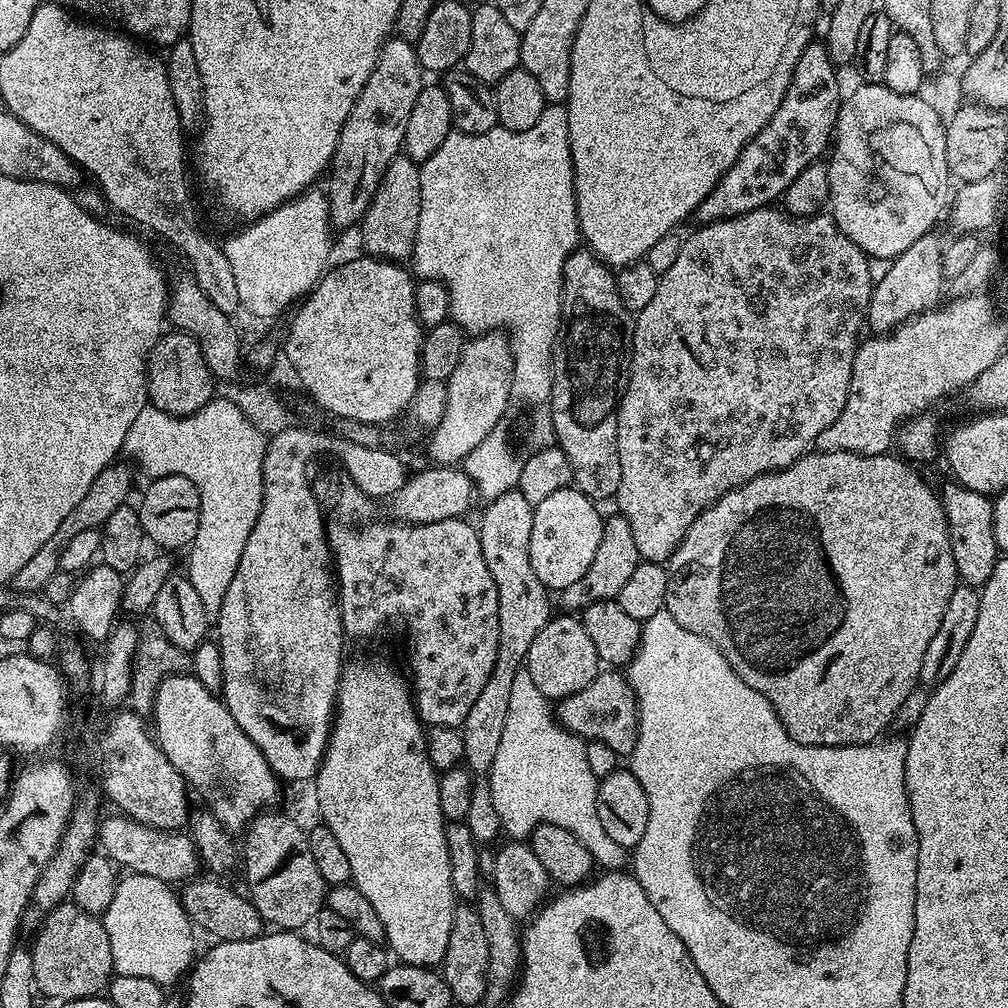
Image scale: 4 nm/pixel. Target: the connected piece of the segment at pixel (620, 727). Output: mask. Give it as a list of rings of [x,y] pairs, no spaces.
[[[601,670],[578,694],[570,694],[565,700],[559,701],[558,719],[560,725],[568,732],[572,732],[581,740],[601,740],[610,750],[616,752],[617,757],[631,757],[638,730],[640,729],[640,711],[636,705],[636,695],[627,679],[620,676],[616,670]]]

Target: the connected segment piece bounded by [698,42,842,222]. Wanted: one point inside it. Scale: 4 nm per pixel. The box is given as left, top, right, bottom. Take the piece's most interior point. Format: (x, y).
(804, 123)

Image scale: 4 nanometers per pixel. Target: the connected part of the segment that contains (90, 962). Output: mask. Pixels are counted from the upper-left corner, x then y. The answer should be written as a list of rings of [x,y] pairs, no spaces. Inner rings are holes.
[[[63,902],[49,912],[43,913],[41,920],[44,921],[40,924],[40,933],[37,934],[36,941],[30,944],[34,962],[35,991],[57,1002],[101,995],[114,975],[110,944],[106,938],[103,919],[99,915],[87,913],[73,902]]]

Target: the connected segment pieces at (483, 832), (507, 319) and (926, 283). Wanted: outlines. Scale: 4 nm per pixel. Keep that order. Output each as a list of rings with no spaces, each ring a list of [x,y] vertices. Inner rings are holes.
[[[513,490],[487,501],[486,507],[488,509],[478,523],[478,531],[482,542],[482,558],[486,558],[494,586],[498,586],[498,658],[496,668],[490,674],[490,682],[486,682],[482,694],[478,694],[474,707],[470,709],[470,714],[466,714],[462,725],[463,763],[473,777],[480,778],[472,785],[466,822],[470,826],[470,834],[474,834],[477,845],[480,846],[490,843],[502,832],[498,810],[494,810],[490,786],[484,777],[494,766],[494,754],[498,754],[498,745],[502,743],[502,729],[506,726],[506,709],[510,703],[510,682],[525,663],[530,642],[534,642],[538,630],[542,630],[542,626],[546,626],[546,622],[554,615],[552,604],[548,601],[549,589],[538,582],[538,574],[534,574],[534,566],[530,566],[533,504],[526,502],[520,491]]]
[[[548,104],[545,107],[542,118],[530,130],[515,132],[509,128],[494,127],[486,133],[464,133],[453,130],[420,165],[420,177],[422,178],[422,214],[418,218],[418,234],[416,245],[410,257],[411,267],[415,275],[423,280],[439,280],[445,285],[449,294],[448,315],[451,323],[457,324],[468,334],[481,334],[503,330],[511,345],[513,358],[512,385],[509,390],[509,398],[513,405],[520,408],[536,408],[532,412],[534,420],[532,424],[533,445],[544,446],[553,439],[551,419],[542,418],[540,407],[547,405],[552,398],[552,351],[556,348],[556,342],[562,327],[560,314],[560,295],[562,294],[562,282],[564,281],[564,263],[568,255],[576,251],[578,241],[581,239],[580,223],[576,217],[576,187],[574,186],[574,173],[572,170],[572,155],[570,154],[570,138],[568,137],[568,109],[564,104]]]
[[[936,234],[918,238],[914,246],[906,246],[902,254],[898,254],[887,265],[884,273],[879,273],[878,279],[872,286],[872,297],[868,303],[866,324],[876,334],[893,332],[905,320],[919,316],[929,308],[937,307],[941,299],[940,286],[945,283],[943,278],[943,256],[945,245],[940,244]],[[937,299],[937,300],[936,300]]]

